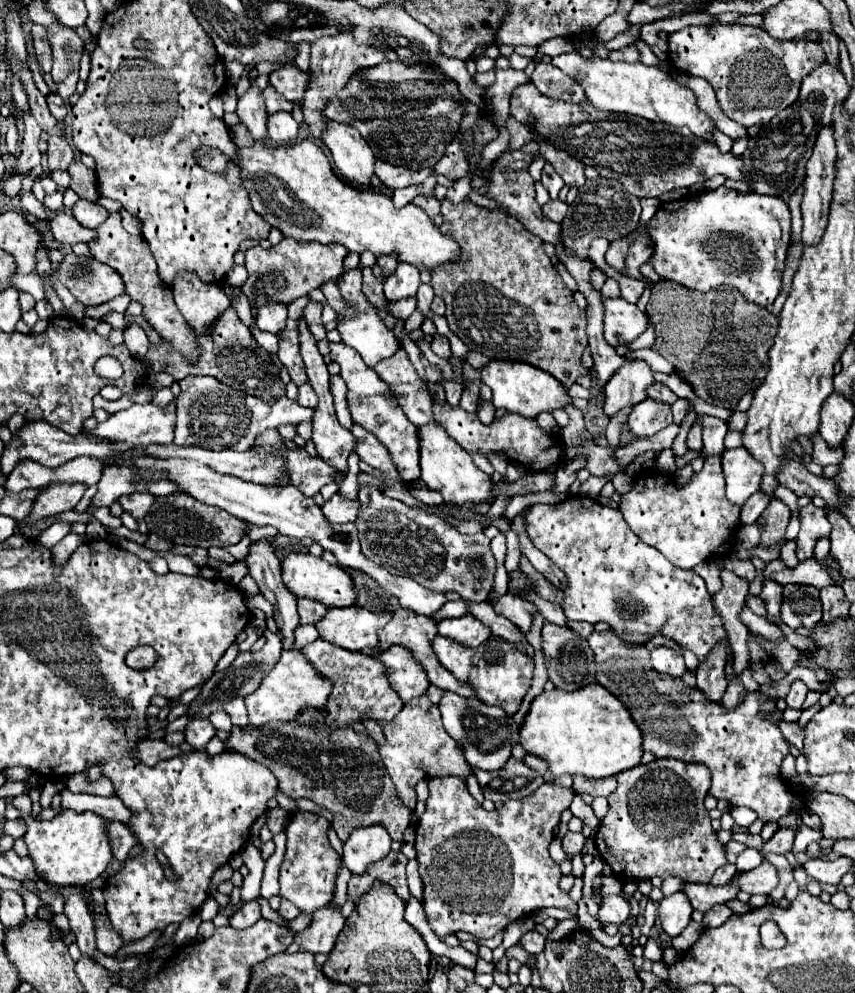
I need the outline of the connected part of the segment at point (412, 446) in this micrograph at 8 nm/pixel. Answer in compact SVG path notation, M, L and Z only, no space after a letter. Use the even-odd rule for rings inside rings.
M330 343L330 357L332 357L332 361L336 361L342 367L340 375L346 381L346 387L348 387L348 407L350 407L354 423L372 431L388 447L388 451L390 451L398 471L400 471L402 481L410 483L410 481L418 479L420 477L420 467L418 467L418 461L420 461L420 427L416 427L406 417L406 413L402 411L398 401L392 397L388 383L380 381L376 371L370 369L360 359L360 355L356 355L356 351L352 351L352 347L348 347L344 343Z

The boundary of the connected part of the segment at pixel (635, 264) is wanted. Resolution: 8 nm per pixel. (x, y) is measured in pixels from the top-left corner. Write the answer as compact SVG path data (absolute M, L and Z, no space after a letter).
M640 237L636 243L630 248L626 256L626 271L623 275L626 277L634 277L639 280L643 279L643 275L639 271L640 266L645 263L652 254L651 241L648 237Z

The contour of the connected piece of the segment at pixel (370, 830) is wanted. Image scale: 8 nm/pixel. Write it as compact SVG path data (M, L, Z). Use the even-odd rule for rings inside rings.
M380 825L352 831L350 839L344 843L344 865L352 871L352 875L364 875L368 865L390 853L390 843L390 835Z

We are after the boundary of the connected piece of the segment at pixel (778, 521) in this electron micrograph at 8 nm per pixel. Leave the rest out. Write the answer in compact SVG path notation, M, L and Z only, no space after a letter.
M772 499L766 511L760 515L758 525L760 525L760 547L772 547L774 543L784 545L784 533L790 523L790 509L780 501Z

